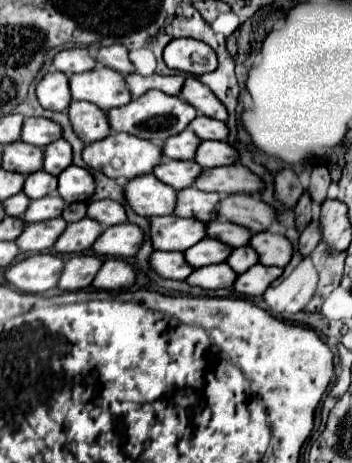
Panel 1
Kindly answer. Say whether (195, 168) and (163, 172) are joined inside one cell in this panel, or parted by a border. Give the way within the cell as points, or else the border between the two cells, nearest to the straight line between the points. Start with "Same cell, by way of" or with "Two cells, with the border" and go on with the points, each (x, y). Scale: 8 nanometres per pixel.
Same cell, by way of (183, 174), (167, 167)

